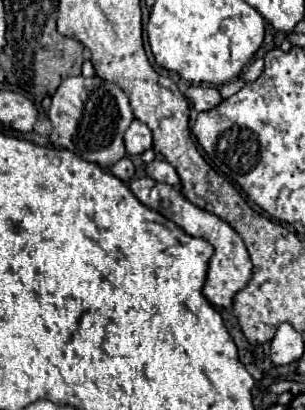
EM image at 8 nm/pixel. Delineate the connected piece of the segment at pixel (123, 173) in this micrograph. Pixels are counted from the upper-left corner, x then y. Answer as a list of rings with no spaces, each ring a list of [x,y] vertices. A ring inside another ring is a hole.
[[[129,158],[119,160],[119,162],[111,168],[111,174],[113,174],[113,176],[117,176],[117,178],[121,178],[125,184],[127,184],[127,182],[131,182],[131,178],[133,178],[133,174],[135,174],[133,162],[131,162]]]

